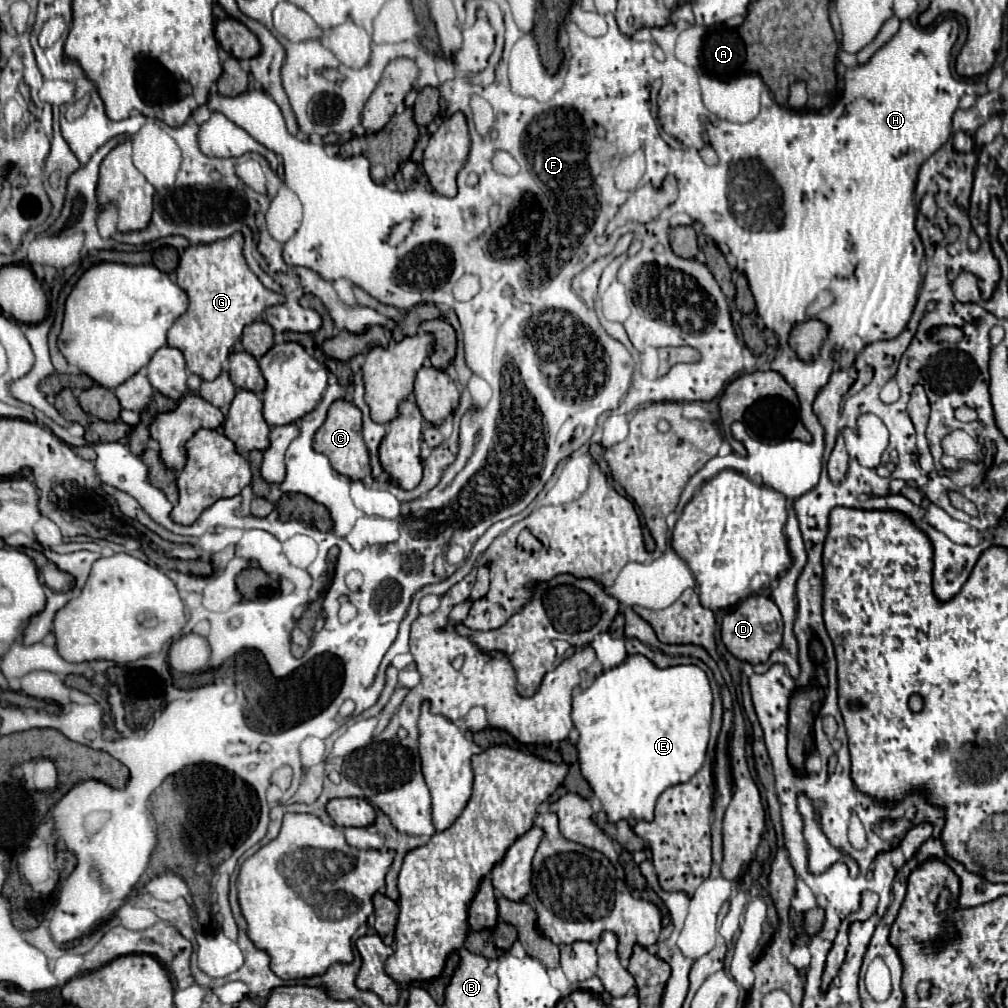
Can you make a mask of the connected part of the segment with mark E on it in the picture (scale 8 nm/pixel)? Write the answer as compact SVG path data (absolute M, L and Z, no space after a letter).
M633 654L619 666L601 672L591 686L573 696L573 724L579 732L577 754L583 778L601 800L609 822L623 818L653 820L659 794L687 782L699 772L707 752L711 722L711 688L707 674L695 664L657 668L647 656Z

